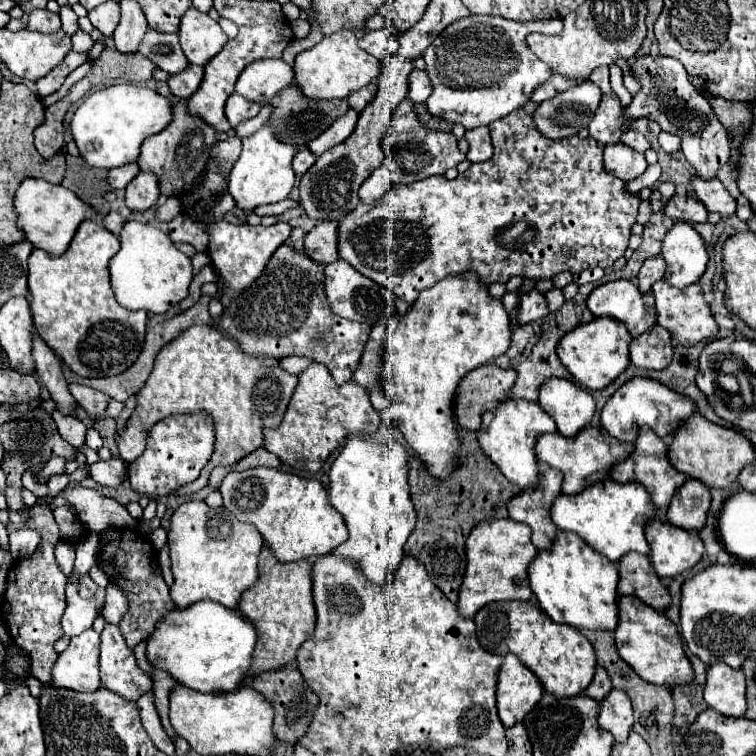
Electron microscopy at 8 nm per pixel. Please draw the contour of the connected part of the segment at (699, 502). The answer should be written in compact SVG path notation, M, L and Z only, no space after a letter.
M688 479L676 491L666 517L676 527L698 531L706 523L708 509L710 509L710 489L702 485L702 481Z

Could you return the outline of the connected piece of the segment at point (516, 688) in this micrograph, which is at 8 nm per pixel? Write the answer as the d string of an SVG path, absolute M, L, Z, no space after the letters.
M506 655L496 681L496 707L502 725L508 729L520 723L538 703L542 693L538 677L534 677L518 657Z

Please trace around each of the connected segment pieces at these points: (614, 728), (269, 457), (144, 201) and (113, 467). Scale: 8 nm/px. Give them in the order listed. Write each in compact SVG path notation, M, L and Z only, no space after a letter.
M612 689L610 695L606 695L606 699L600 703L598 725L610 731L616 743L624 743L634 725L630 697L618 689Z
M256 449L254 453L250 453L248 457L244 457L244 459L238 463L240 471L252 469L252 467L272 467L272 469L280 469L280 465L282 465L282 463L280 463L272 453L268 453L266 449Z
M138 173L126 187L126 207L132 211L146 211L156 205L160 197L158 179L152 173Z
M98 459L94 465L90 465L90 477L98 485L118 487L122 483L124 475L126 475L126 467L120 459L108 459L108 461Z

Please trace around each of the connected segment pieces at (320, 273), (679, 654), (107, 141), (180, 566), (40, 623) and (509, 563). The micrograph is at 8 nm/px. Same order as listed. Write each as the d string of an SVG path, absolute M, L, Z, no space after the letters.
M280 245L280 249L274 251L262 275L248 289L244 289L238 297L230 301L228 309L224 309L224 313L220 315L216 327L222 333L230 335L238 343L238 347L248 355L276 357L276 359L298 355L322 363L328 367L330 375L334 377L334 381L338 381L338 385L344 385L352 379L352 373L360 363L364 345L370 335L370 327L356 321L346 321L342 317L338 319L334 313L330 313L324 295L324 267L318 265L316 261L310 261L302 251L296 251L290 245Z
M618 597L618 627L614 629L614 641L618 655L652 685L686 685L694 679L676 625L662 613L650 609L650 605L642 605L636 597Z
M112 85L92 93L74 113L70 129L80 149L80 155L102 169L122 167L140 155L140 145L146 137L160 133L172 119L172 103L154 89L142 85Z
M188 501L172 515L168 545L174 573L170 597L176 607L182 609L196 601L212 599L228 609L236 609L242 591L254 585L264 539L254 525L236 521L224 507L212 509L204 501Z
M36 503L34 507L30 507L26 527L38 531L42 537L42 543L36 549L36 553L32 553L26 559L16 561L10 567L8 579L6 579L4 603L2 603L2 617L8 623L6 627L14 643L30 657L30 673L38 681L48 685L52 679L52 667L58 659L58 653L54 651L54 641L64 635L60 627L60 617L66 607L66 599L64 599L66 575L62 573L62 569L58 567L54 559L54 547L60 541L60 533L58 533L58 523L54 521L50 505Z
M512 519L484 521L474 527L466 541L466 573L458 593L458 615L472 619L484 605L492 601L530 601L526 569L536 557L536 547L530 541L530 529Z

